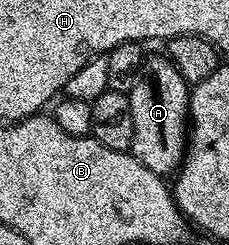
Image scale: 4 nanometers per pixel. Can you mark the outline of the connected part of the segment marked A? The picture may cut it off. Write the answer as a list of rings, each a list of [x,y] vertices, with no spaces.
[[[149,55],[144,62],[144,71],[141,72],[138,82],[127,93],[130,102],[130,114],[134,114],[134,142],[131,146],[131,153],[150,170],[154,170],[157,176],[167,177],[179,169],[180,161],[184,158],[186,147],[186,129],[189,127],[188,119],[188,98],[190,85],[178,74],[175,66],[168,61],[167,55]]]

